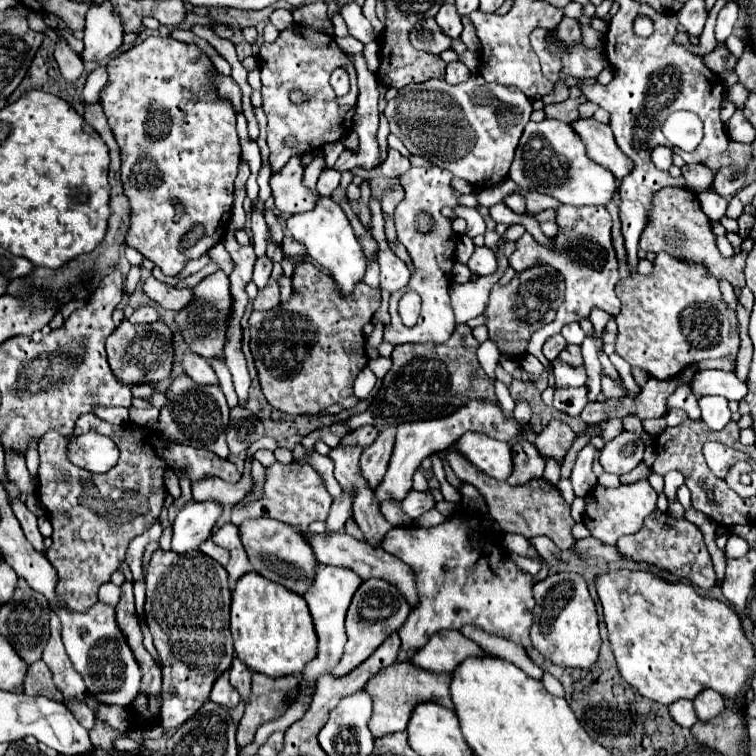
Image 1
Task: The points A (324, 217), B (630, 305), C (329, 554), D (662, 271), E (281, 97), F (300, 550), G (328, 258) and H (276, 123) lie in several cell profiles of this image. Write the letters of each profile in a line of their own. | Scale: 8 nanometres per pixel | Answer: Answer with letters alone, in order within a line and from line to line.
A G
B D
C
E H
F

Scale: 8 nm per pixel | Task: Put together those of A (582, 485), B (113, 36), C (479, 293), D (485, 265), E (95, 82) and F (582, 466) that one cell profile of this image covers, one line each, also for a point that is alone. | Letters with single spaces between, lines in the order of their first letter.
A F
B
C
D
E

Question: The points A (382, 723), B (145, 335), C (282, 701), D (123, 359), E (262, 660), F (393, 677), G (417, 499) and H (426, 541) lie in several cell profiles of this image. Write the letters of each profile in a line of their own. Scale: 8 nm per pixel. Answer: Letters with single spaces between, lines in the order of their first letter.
A F
B D
C
E
G
H

